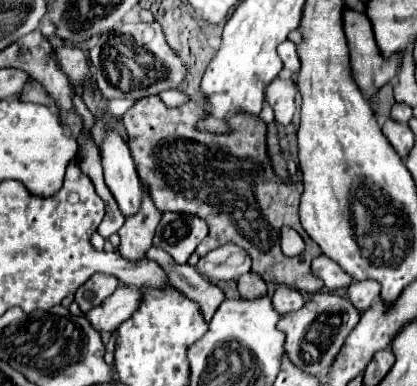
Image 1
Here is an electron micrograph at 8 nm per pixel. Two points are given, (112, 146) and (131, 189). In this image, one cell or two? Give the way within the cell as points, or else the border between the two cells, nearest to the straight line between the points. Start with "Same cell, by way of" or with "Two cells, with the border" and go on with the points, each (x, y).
Same cell, by way of (127, 179)

